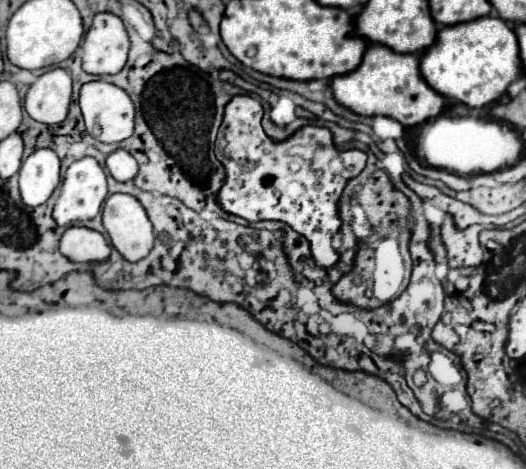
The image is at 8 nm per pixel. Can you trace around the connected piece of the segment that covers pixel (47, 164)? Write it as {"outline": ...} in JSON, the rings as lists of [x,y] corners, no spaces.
{"outline":[[[53,149],[33,151],[19,169],[21,199],[29,207],[43,205],[61,183],[61,159]]]}

